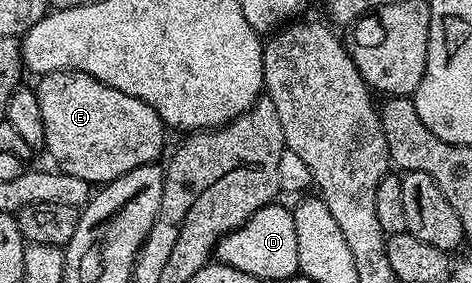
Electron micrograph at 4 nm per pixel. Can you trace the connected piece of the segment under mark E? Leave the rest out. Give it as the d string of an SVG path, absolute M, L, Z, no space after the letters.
M50 72L37 82L40 114L44 114L45 151L50 152L61 171L84 178L84 182L92 186L101 186L159 159L168 129L162 123L160 114L156 114L152 106L140 102L140 98L132 98L83 72Z

